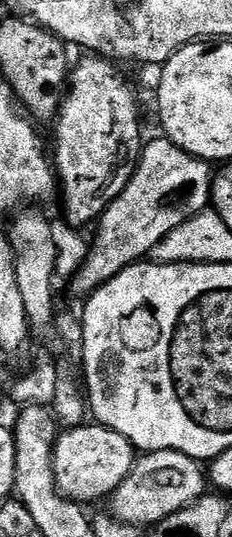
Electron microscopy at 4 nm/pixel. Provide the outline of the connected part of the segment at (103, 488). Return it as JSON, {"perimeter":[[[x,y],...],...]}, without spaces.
{"perimeter":[[[101,425],[86,426],[71,427],[59,434],[58,440],[54,443],[54,472],[58,487],[66,498],[83,505],[91,505],[90,503],[96,502],[97,499],[104,498],[103,500],[105,500],[107,497],[113,496],[114,490],[125,481],[130,470],[134,468],[136,449],[128,441],[128,437],[124,437],[112,429]]]}

